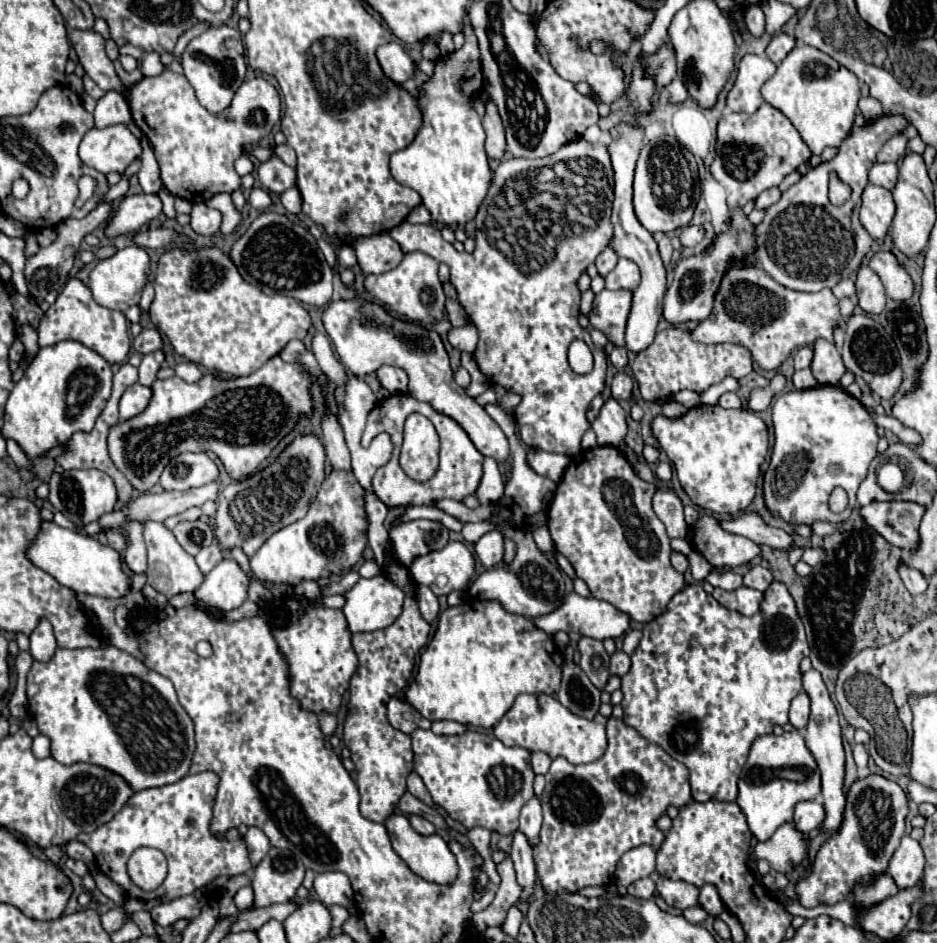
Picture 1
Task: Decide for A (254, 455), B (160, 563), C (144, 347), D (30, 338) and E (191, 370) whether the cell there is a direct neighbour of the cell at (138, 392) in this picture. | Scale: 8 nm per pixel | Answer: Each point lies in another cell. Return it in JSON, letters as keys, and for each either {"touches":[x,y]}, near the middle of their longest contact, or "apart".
{"A":{"touches":[142,410]},"B":"apart","C":"apart","D":"apart","E":"apart"}

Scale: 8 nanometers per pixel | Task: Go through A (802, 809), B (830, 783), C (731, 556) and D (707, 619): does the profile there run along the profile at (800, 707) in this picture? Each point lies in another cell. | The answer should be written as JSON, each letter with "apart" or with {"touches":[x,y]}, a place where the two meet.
{"A":"apart","B":{"touches":[809,709]},"C":"apart","D":{"touches":[789,706]}}

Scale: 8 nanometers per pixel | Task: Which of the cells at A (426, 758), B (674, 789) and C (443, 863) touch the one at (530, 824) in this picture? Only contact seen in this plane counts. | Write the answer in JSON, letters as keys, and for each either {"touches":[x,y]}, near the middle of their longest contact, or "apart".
{"A":{"touches":[519,812]},"B":{"touches":[541,824]},"C":"apart"}

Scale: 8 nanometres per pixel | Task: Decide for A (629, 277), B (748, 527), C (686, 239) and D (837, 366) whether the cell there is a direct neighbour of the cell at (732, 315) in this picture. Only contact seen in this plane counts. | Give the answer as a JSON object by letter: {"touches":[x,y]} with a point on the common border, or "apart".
{"A":"apart","B":"apart","C":"apart","D":{"touches":[823,338]}}

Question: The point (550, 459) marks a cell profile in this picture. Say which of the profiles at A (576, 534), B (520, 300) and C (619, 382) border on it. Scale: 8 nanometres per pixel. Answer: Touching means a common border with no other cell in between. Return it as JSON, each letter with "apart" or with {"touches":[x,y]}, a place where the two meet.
{"A":{"touches":[564,470]},"B":{"touches":[550,451]},"C":"apart"}

